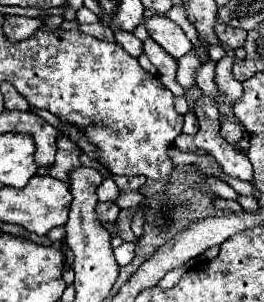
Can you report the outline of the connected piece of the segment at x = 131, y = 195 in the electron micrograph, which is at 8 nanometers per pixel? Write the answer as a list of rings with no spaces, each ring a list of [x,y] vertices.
[[[121,192],[119,197],[114,201],[114,203],[120,208],[131,208],[137,206],[143,200],[143,195],[139,192]]]

